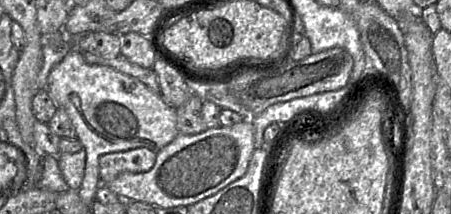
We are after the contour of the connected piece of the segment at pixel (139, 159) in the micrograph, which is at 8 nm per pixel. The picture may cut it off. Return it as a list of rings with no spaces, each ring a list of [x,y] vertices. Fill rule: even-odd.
[[[146,147],[104,154],[99,159],[101,181],[111,182],[122,173],[149,171],[154,166],[156,156],[157,152]]]

